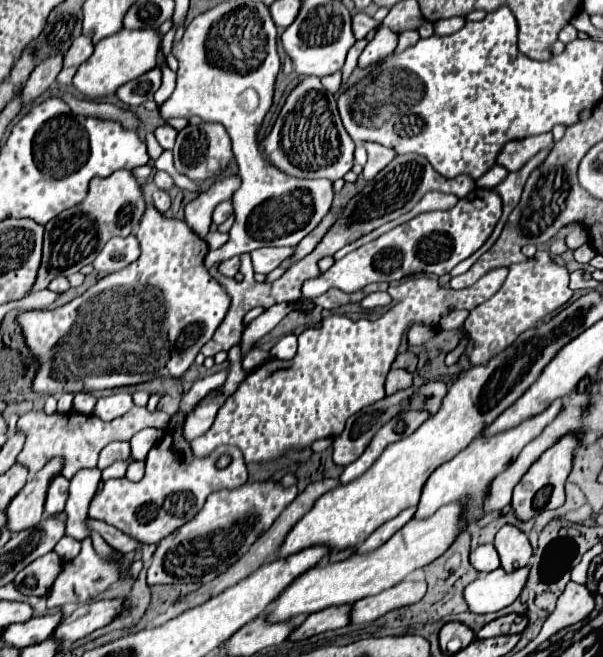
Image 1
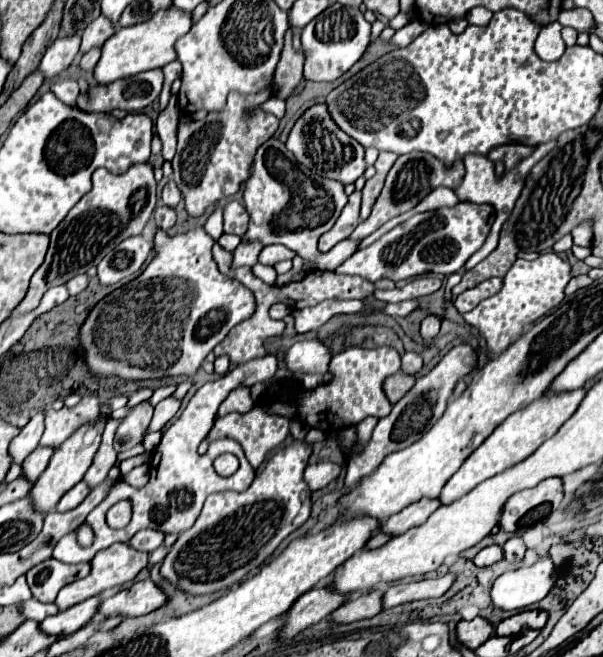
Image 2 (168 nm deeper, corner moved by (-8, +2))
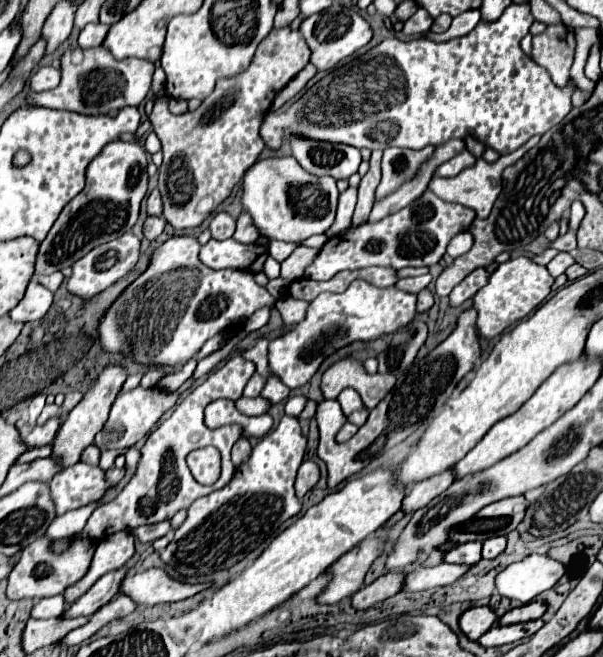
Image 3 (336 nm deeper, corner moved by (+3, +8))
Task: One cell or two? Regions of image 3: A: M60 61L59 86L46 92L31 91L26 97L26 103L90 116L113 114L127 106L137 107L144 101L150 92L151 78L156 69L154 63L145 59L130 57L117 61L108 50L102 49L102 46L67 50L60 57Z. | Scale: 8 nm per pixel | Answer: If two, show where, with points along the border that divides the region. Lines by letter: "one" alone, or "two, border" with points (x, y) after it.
A: one

